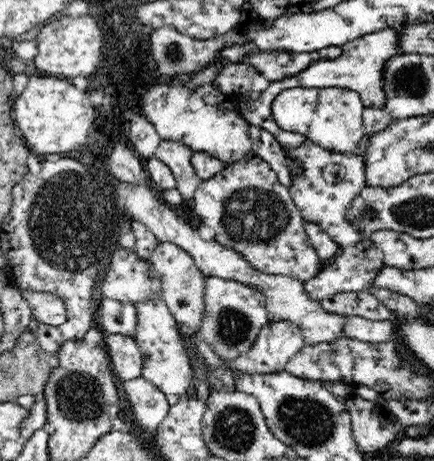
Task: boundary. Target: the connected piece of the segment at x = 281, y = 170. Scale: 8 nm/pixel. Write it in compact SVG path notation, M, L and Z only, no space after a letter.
M249 125L248 134L251 138L252 154L257 154L261 159L264 159L276 173L280 182L290 189L292 177L286 162L285 151L274 135L254 125Z

